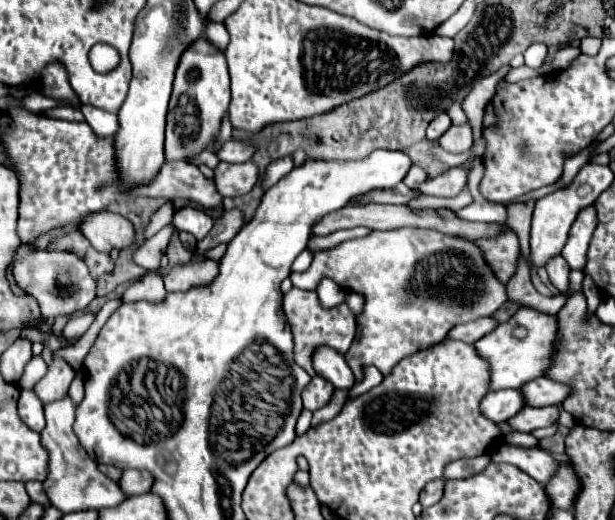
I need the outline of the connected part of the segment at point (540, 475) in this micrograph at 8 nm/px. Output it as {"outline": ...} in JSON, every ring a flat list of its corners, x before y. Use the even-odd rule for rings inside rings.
{"outline":[[500,445,490,453,492,463,510,463,534,477,540,485,548,485,548,481,556,475,558,461,540,447,516,447,516,445]]}

